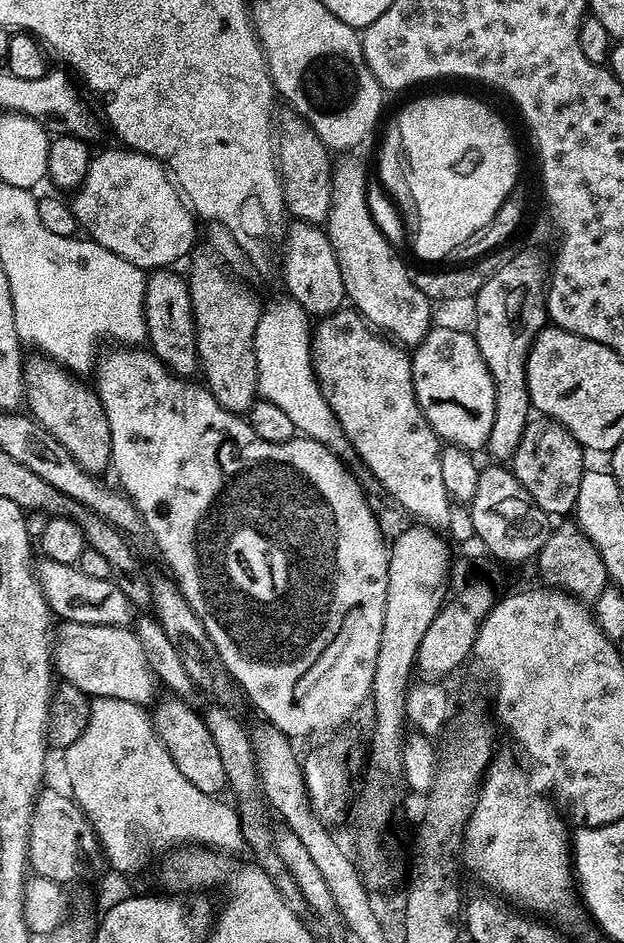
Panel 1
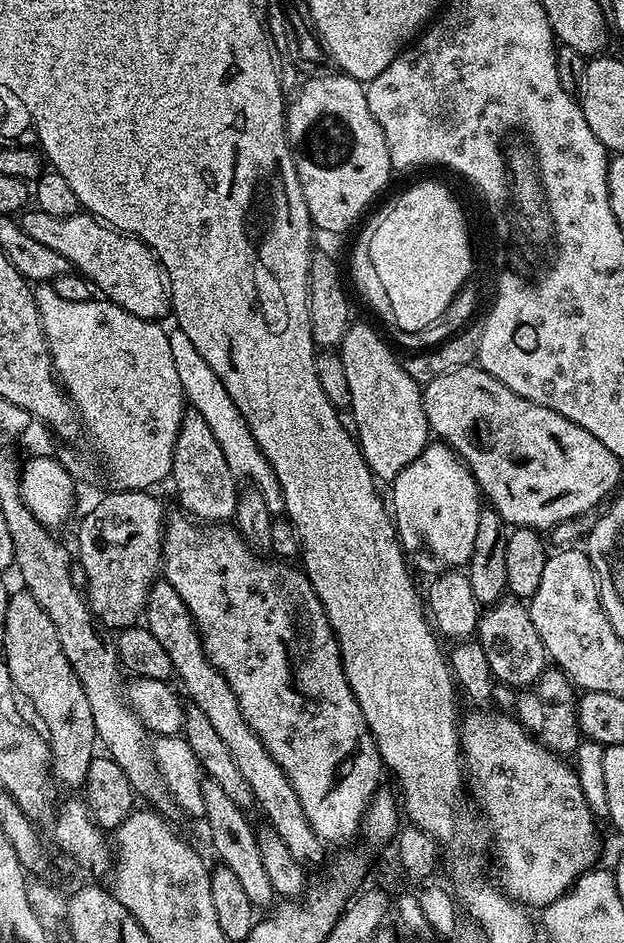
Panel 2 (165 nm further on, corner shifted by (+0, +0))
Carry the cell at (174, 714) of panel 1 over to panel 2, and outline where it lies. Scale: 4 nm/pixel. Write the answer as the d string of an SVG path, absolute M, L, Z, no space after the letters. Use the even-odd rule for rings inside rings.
M211 778L201 779L202 798L204 799L203 819L208 820L208 828L212 831L212 844L216 847L216 852L220 855L219 863L225 868L234 872L238 878L239 885L242 886L246 898L257 909L264 908L271 900L274 900L274 893L270 880L266 876L265 867L262 866L262 857L256 845L257 829L248 822L245 811L238 807L222 791L222 786L214 782Z

